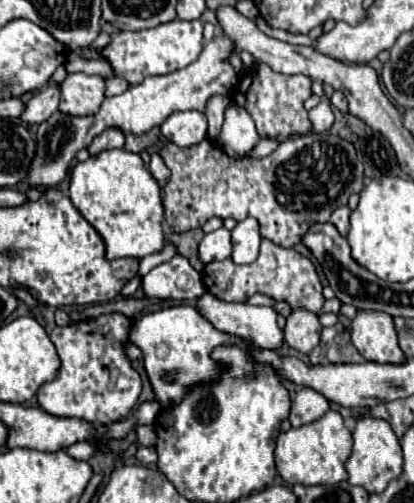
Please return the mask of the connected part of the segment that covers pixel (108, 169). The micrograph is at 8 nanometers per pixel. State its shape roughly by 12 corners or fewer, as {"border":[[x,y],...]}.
{"border":[[113,148],[71,170],[109,260],[163,248],[161,190]]}

